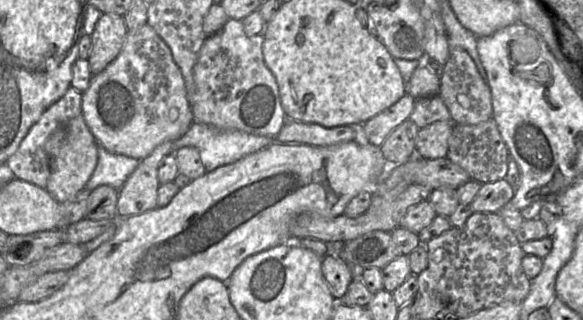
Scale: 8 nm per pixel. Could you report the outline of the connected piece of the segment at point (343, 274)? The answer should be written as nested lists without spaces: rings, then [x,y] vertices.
[[[335,254],[322,258],[322,272],[332,296],[336,301],[342,301],[351,282],[354,280],[350,265]]]

